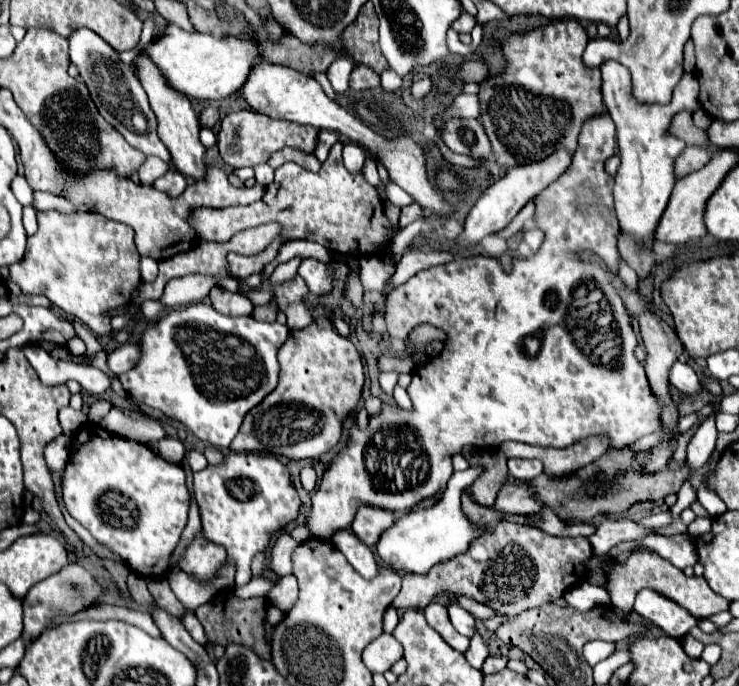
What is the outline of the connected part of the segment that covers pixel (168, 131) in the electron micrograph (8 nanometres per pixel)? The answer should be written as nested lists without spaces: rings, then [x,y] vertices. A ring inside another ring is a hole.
[[[143,55],[135,61],[137,65],[137,77],[145,89],[145,93],[149,95],[149,103],[151,103],[151,109],[155,111],[157,119],[159,119],[159,137],[161,141],[167,145],[169,153],[171,153],[171,161],[175,165],[175,169],[179,173],[183,173],[185,177],[191,177],[193,181],[203,181],[203,177],[207,175],[207,163],[205,163],[205,153],[207,149],[203,147],[203,143],[199,141],[199,131],[201,131],[201,125],[199,125],[199,117],[195,115],[193,107],[191,107],[191,101],[177,93],[175,89],[171,89],[161,71]]]

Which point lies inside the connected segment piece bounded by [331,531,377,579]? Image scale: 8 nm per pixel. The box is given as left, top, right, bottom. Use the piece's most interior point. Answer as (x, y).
(360, 556)

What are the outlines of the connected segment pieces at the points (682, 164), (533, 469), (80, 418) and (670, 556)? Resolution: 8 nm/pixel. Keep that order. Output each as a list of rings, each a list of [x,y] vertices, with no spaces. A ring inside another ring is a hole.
[[[687,147],[675,161],[675,173],[677,173],[677,177],[689,175],[691,171],[703,169],[707,165],[707,161],[711,161],[711,153],[707,153],[705,149],[699,149],[699,147]]]
[[[509,459],[507,467],[517,479],[535,479],[539,473],[543,473],[543,463],[537,459]]]
[[[63,407],[59,411],[59,423],[67,437],[73,437],[79,429],[87,425],[87,415],[83,411],[75,411],[73,407]]]
[[[687,533],[667,535],[667,537],[665,535],[649,535],[643,539],[643,545],[655,553],[657,553],[657,549],[663,549],[663,557],[679,569],[695,565],[695,561],[697,561],[693,539]]]

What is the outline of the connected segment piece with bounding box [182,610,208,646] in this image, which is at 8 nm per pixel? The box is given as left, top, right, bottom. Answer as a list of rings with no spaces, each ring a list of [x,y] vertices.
[[[187,610],[184,613],[182,617],[182,623],[195,641],[203,646],[208,644],[203,626],[201,625],[193,611]]]

